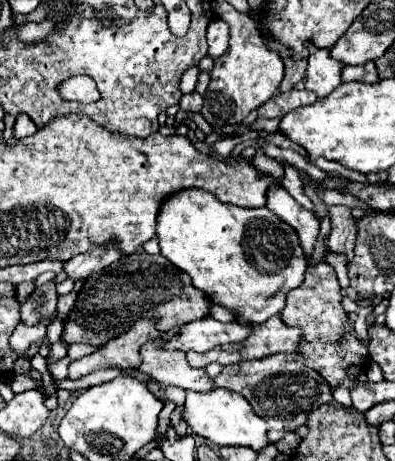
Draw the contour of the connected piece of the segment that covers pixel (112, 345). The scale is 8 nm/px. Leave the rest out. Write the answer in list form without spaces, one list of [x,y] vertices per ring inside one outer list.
[[[155,318],[135,322],[127,332],[119,334],[115,340],[109,340],[99,352],[71,362],[69,376],[77,380],[101,368],[137,368],[141,364],[139,348],[145,344],[145,338],[157,340],[165,336],[165,332],[159,332],[155,324]]]

